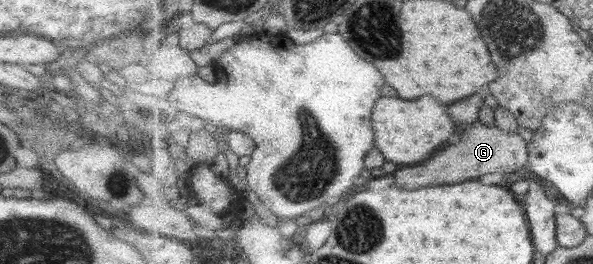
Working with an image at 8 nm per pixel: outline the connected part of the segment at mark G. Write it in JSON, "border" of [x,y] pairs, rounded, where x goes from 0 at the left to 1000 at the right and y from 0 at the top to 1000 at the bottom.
{"border":[[[801,462],[723,606],[695,636],[676,640],[664,678],[686,716],[707,716],[723,701],[767,701],[781,686],[806,682],[821,655],[865,663],[868,652],[887,652],[892,591],[890,538],[875,504]]]}

